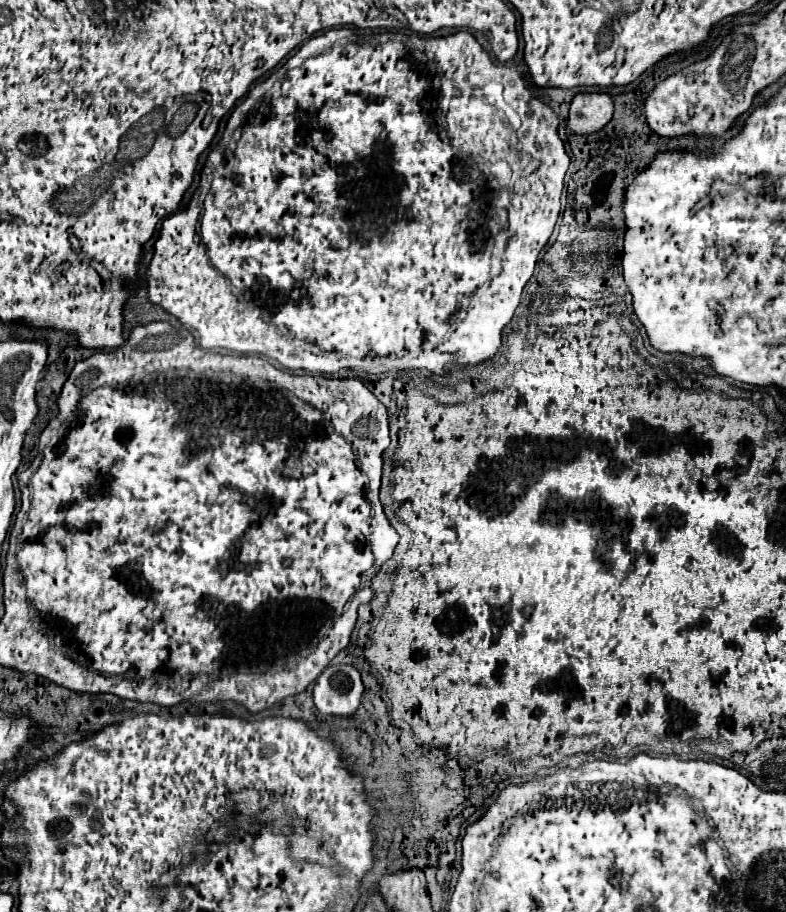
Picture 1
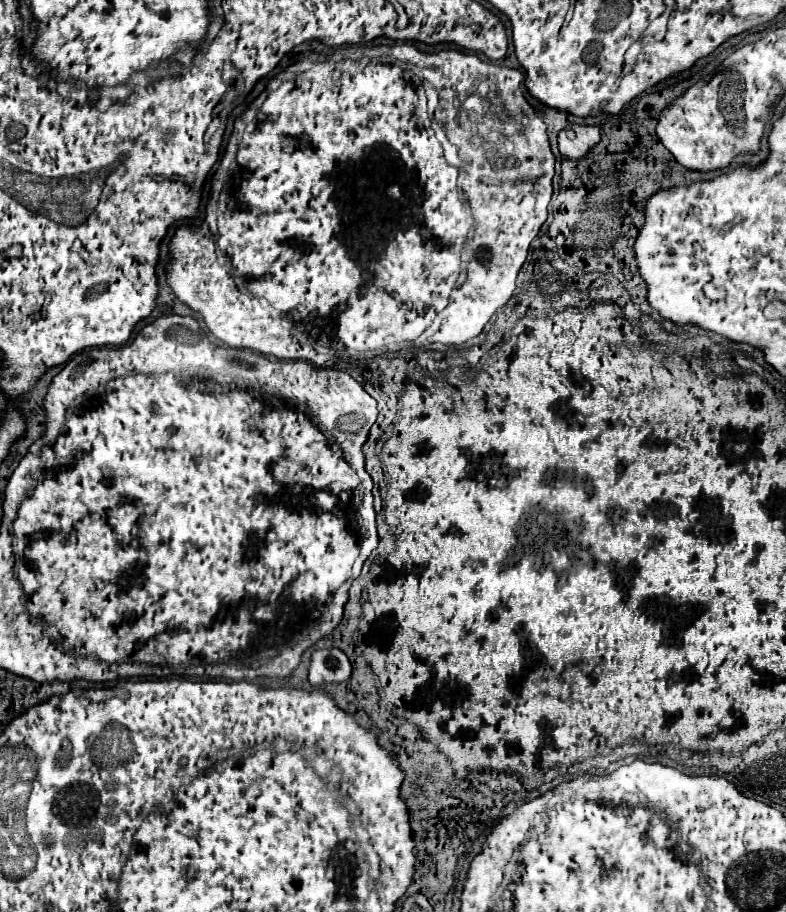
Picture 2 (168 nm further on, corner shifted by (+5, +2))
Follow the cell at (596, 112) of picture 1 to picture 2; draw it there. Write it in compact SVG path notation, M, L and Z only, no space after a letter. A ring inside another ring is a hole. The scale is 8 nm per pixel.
M570 124L558 134L560 154L566 158L582 158L594 144L600 142L598 124Z

